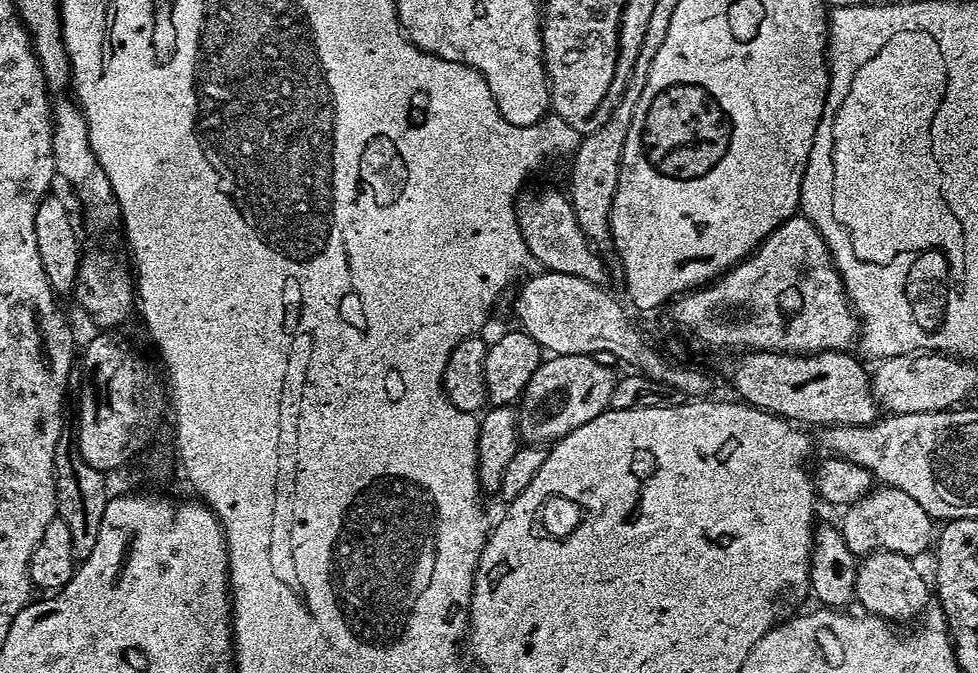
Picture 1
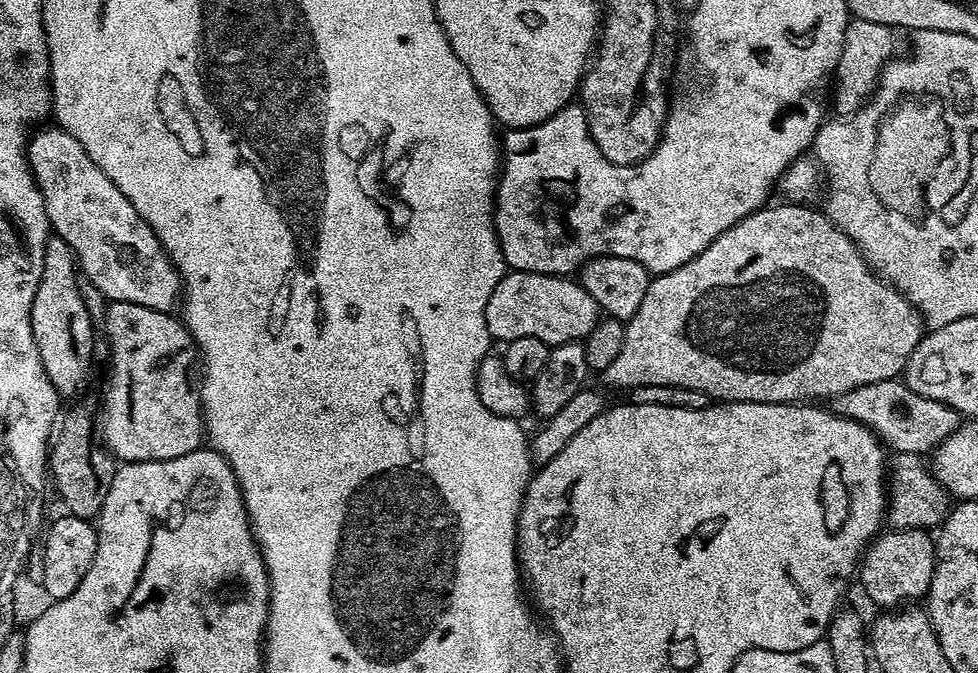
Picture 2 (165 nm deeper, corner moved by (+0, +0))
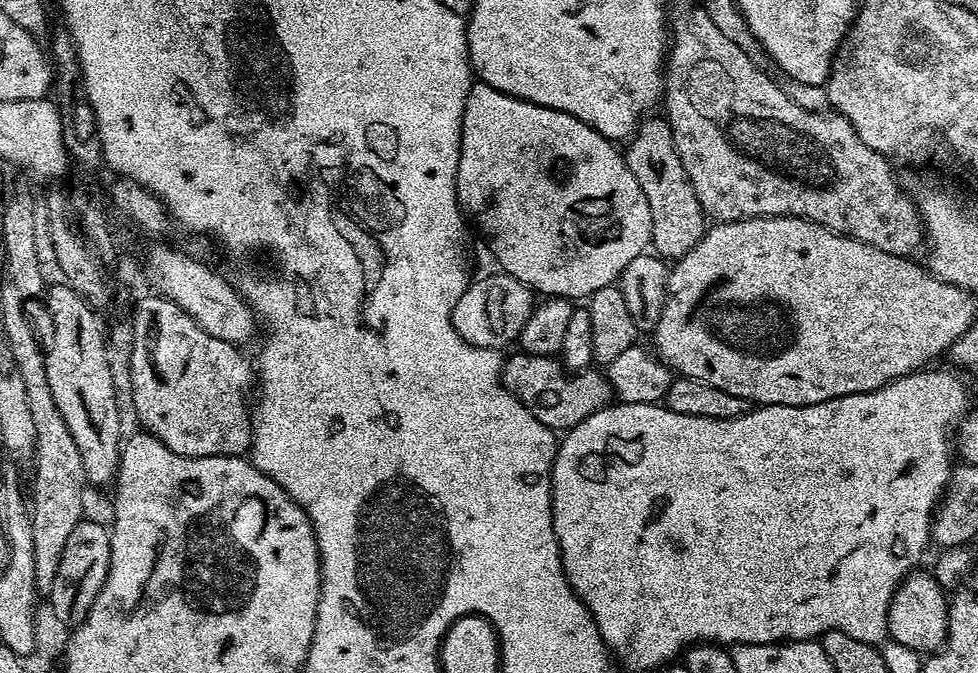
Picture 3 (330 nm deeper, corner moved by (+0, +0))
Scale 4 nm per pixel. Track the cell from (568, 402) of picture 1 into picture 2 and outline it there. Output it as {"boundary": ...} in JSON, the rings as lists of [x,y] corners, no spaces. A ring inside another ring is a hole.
{"boundary":[[[800,202],[779,203],[762,207],[742,218],[737,224],[718,234],[718,238],[714,238],[714,242],[710,242],[710,246],[706,246],[702,254],[678,266],[678,270],[661,272],[649,279],[646,295],[642,297],[642,306],[638,306],[638,314],[634,314],[634,318],[624,324],[624,341],[618,356],[602,372],[606,383],[625,390],[638,386],[678,386],[686,390],[698,390],[716,402],[733,404],[790,404],[828,402],[858,386],[894,380],[903,373],[910,354],[914,354],[918,342],[926,335],[926,325],[920,311],[894,285],[874,271],[872,265],[856,249],[856,243],[823,211],[816,209],[815,212],[812,206],[805,206]]]}

